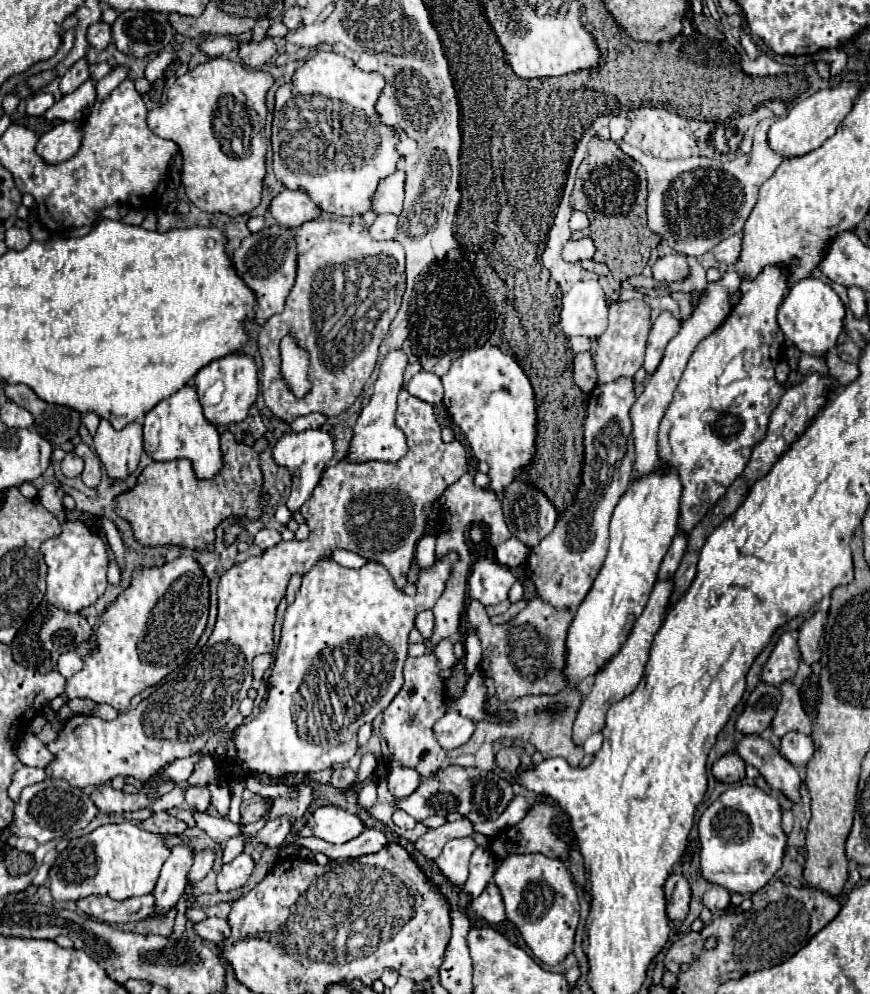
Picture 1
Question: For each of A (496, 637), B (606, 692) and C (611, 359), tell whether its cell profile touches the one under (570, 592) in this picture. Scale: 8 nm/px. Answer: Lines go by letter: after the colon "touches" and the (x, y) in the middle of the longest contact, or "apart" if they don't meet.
A: touches (553, 605)
B: apart
C: touches (615, 379)

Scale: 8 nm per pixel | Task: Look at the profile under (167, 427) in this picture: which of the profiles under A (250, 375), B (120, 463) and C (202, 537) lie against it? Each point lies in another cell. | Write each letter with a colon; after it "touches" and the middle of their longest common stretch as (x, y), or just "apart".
A: touches (207, 418)
B: touches (142, 437)
C: touches (192, 463)

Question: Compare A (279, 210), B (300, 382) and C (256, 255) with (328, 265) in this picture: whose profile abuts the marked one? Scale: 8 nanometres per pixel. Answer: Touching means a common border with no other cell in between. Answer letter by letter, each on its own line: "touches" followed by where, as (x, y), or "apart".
A: touches (305, 221)
B: touches (307, 366)
C: touches (294, 279)

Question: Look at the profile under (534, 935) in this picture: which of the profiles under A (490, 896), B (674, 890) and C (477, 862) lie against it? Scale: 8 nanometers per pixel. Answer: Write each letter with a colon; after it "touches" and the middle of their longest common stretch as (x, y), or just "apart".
A: touches (501, 897)
B: apart
C: touches (494, 871)

